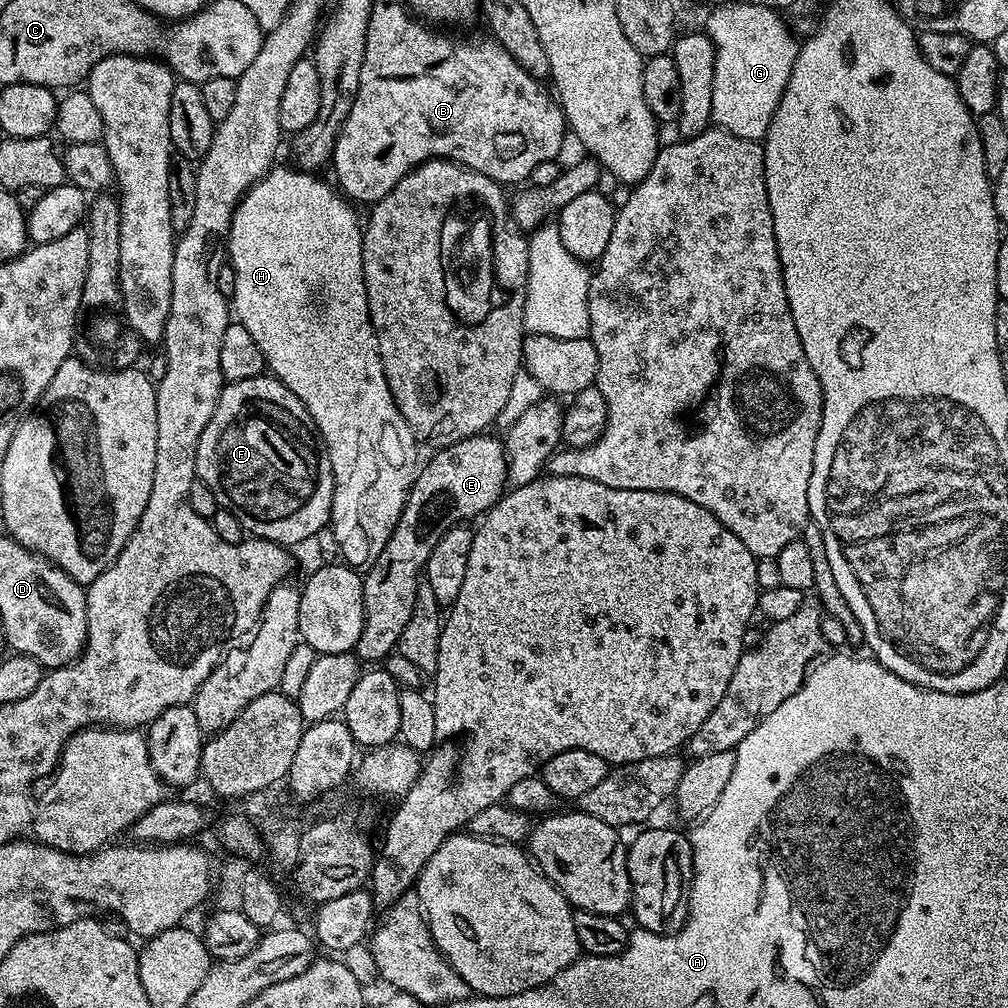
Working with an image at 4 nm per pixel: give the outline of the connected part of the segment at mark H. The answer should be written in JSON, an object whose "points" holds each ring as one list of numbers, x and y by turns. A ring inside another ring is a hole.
{"points":[[295,166,280,167,273,167,272,171,265,174,241,198,240,203,232,212,232,225,226,241,226,256,230,261,230,267,234,270,234,294,230,297,230,304,234,309,235,319,242,326,246,326,246,330,250,330,250,338,258,346,258,350,262,350,267,371,282,381,300,399,302,406,306,406,314,426,320,432,320,436,324,440,324,447,328,449,332,477,334,478,330,533,332,532,337,546,340,547,339,559,350,568,364,570,369,564,375,562,378,554,382,554,386,542,390,542,390,534,402,514,404,503,408,501,408,494,412,490,412,483,416,481,418,471,418,463,416,464,418,441,413,436,408,423,402,418,402,414,390,394,390,386,386,382,386,374,380,357,380,347,376,341,376,331,372,329,372,319,368,313,364,267,362,266,364,233,361,217,360,220,356,217,355,210,357,211,357,209,331,183,328,185,326,181,319,180,319,175,305,172],[272,220,297,220,300,223,300,228,275,228,272,225]]}

